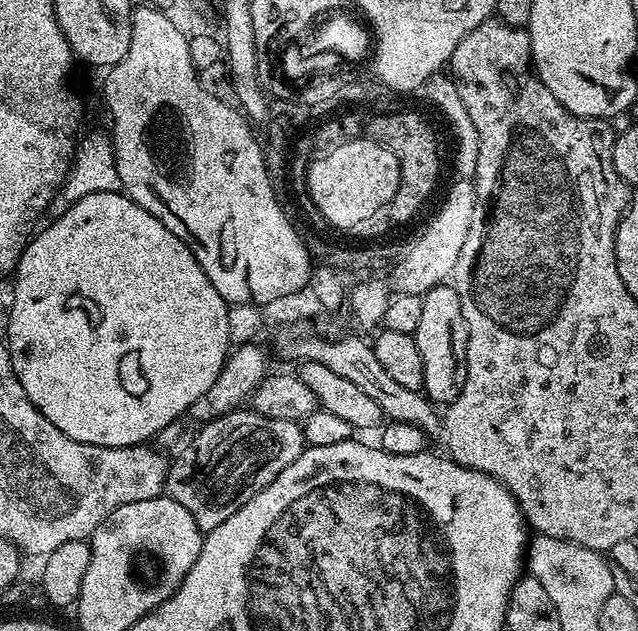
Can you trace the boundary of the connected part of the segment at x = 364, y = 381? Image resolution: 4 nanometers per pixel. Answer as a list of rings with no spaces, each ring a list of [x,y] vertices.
[[[306,321],[279,326],[275,330],[278,332],[274,335],[275,353],[282,359],[294,359],[293,361],[303,363],[317,361],[327,369],[332,369],[332,373],[340,377],[348,377],[352,385],[357,385],[361,391],[368,393],[368,397],[372,397],[372,401],[376,401],[376,405],[380,405],[382,414],[387,420],[416,425],[430,437],[442,431],[442,419],[439,412],[438,415],[434,412],[437,411],[435,404],[431,403],[422,391],[404,389],[404,385],[399,385],[380,366],[380,361],[376,361],[374,348],[367,340],[365,343],[358,335],[350,335],[347,339],[325,339],[324,336],[317,335],[309,326],[311,324]]]

